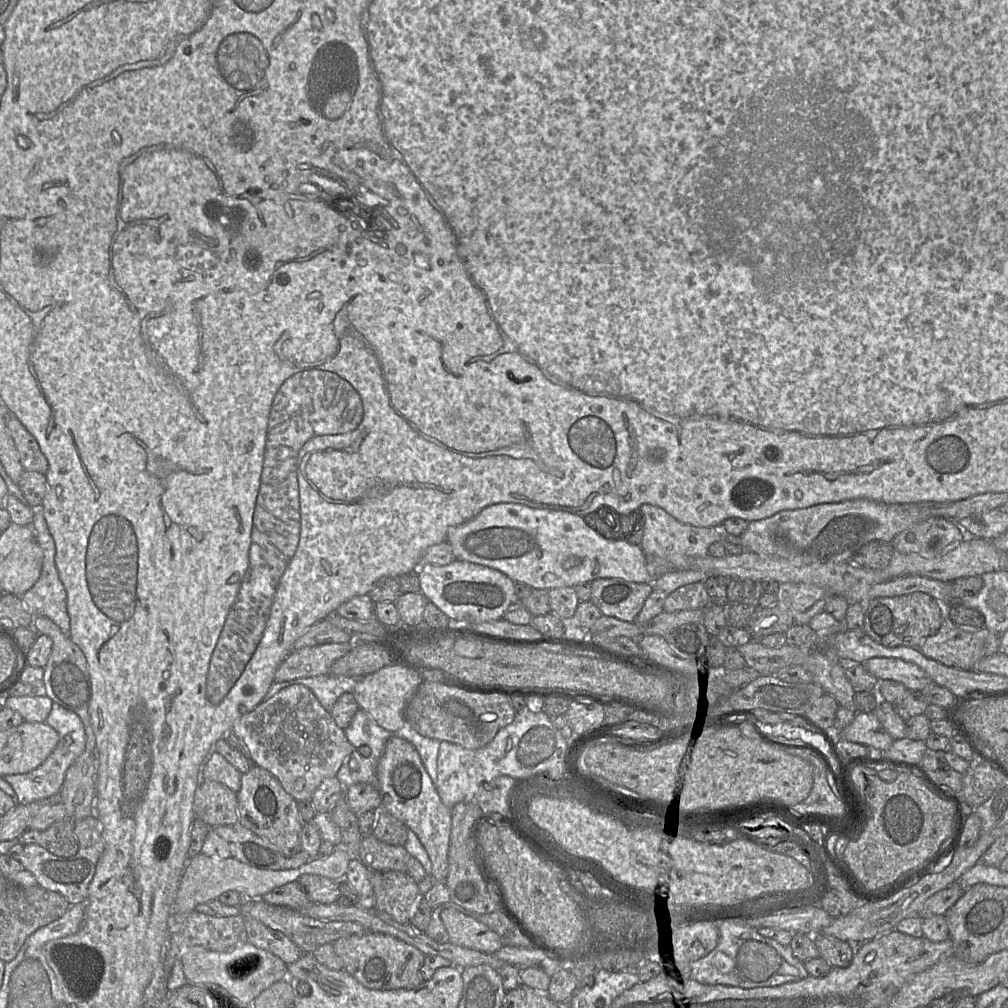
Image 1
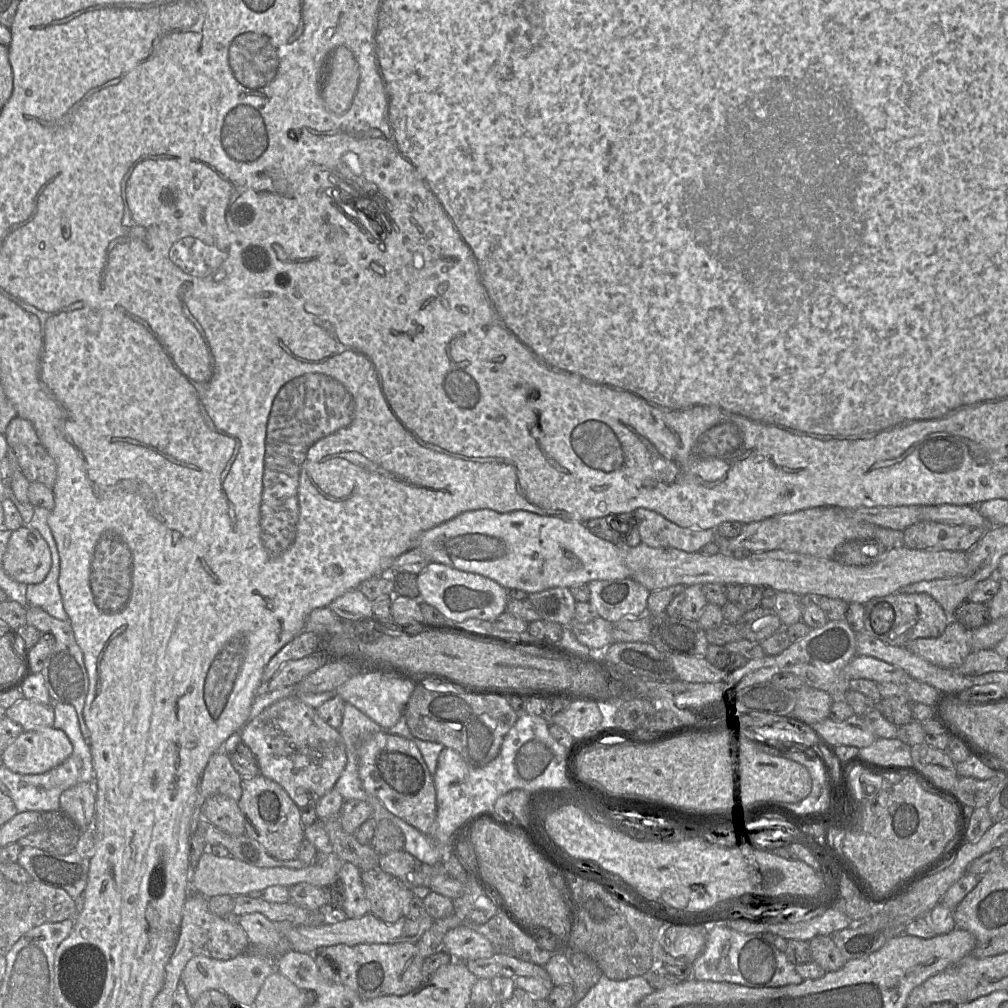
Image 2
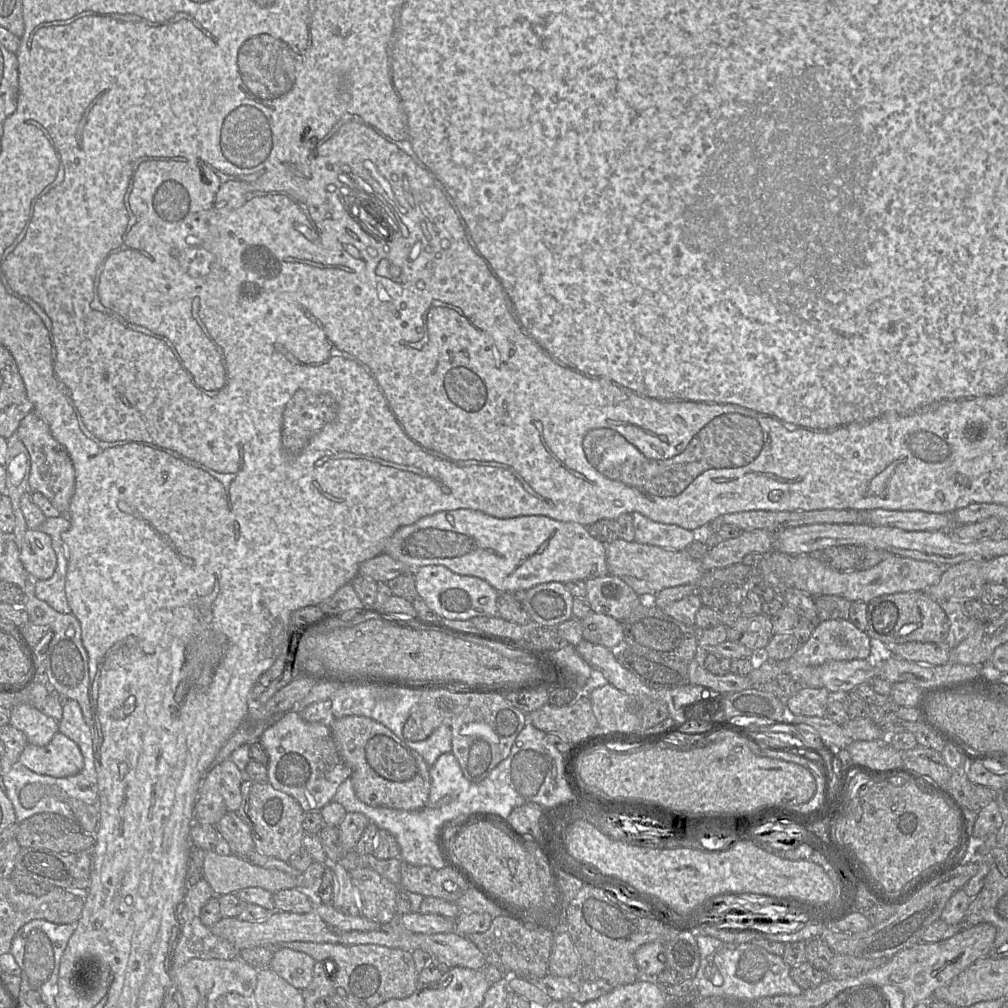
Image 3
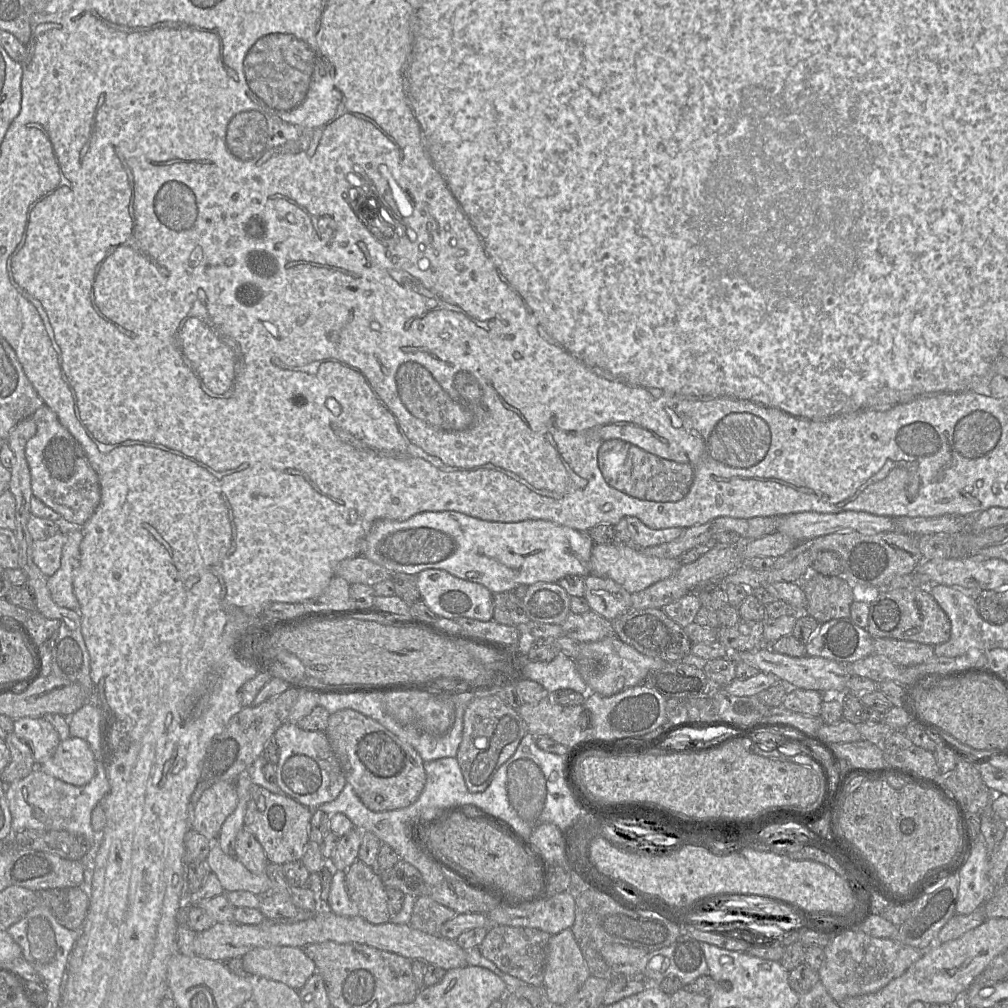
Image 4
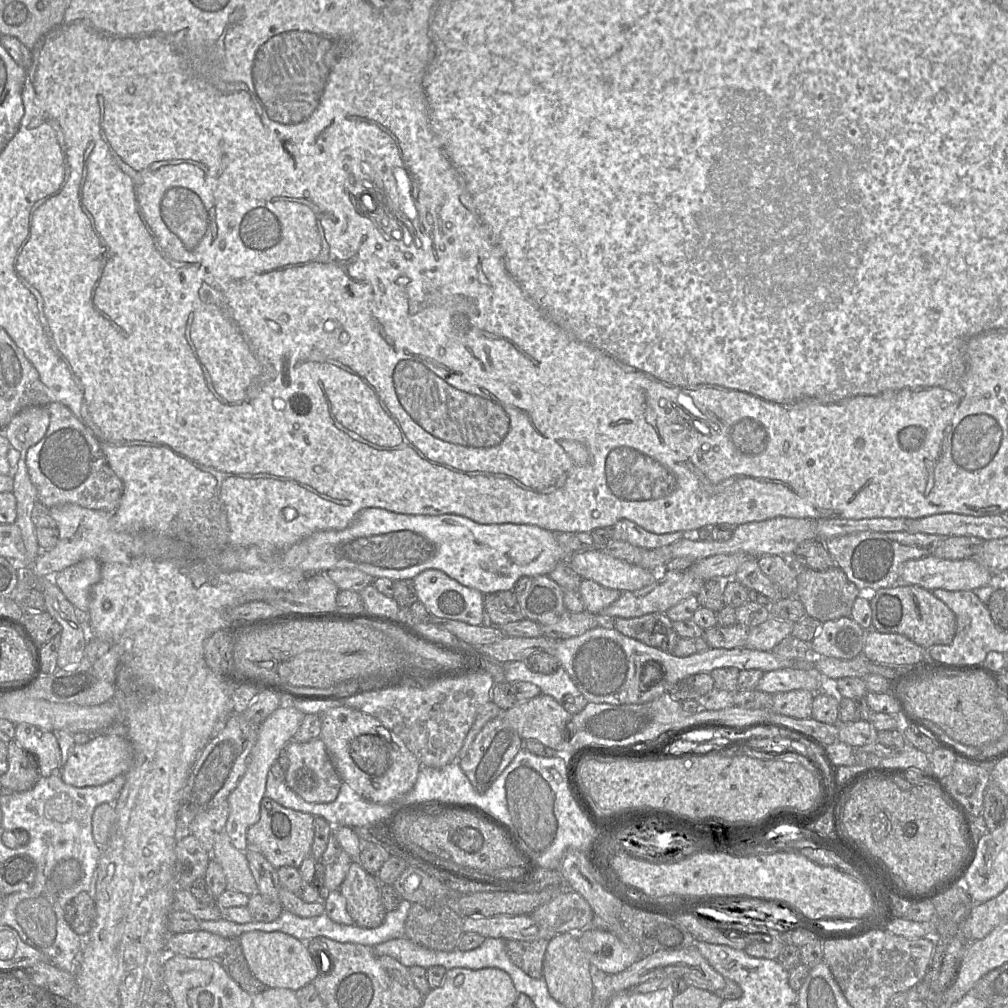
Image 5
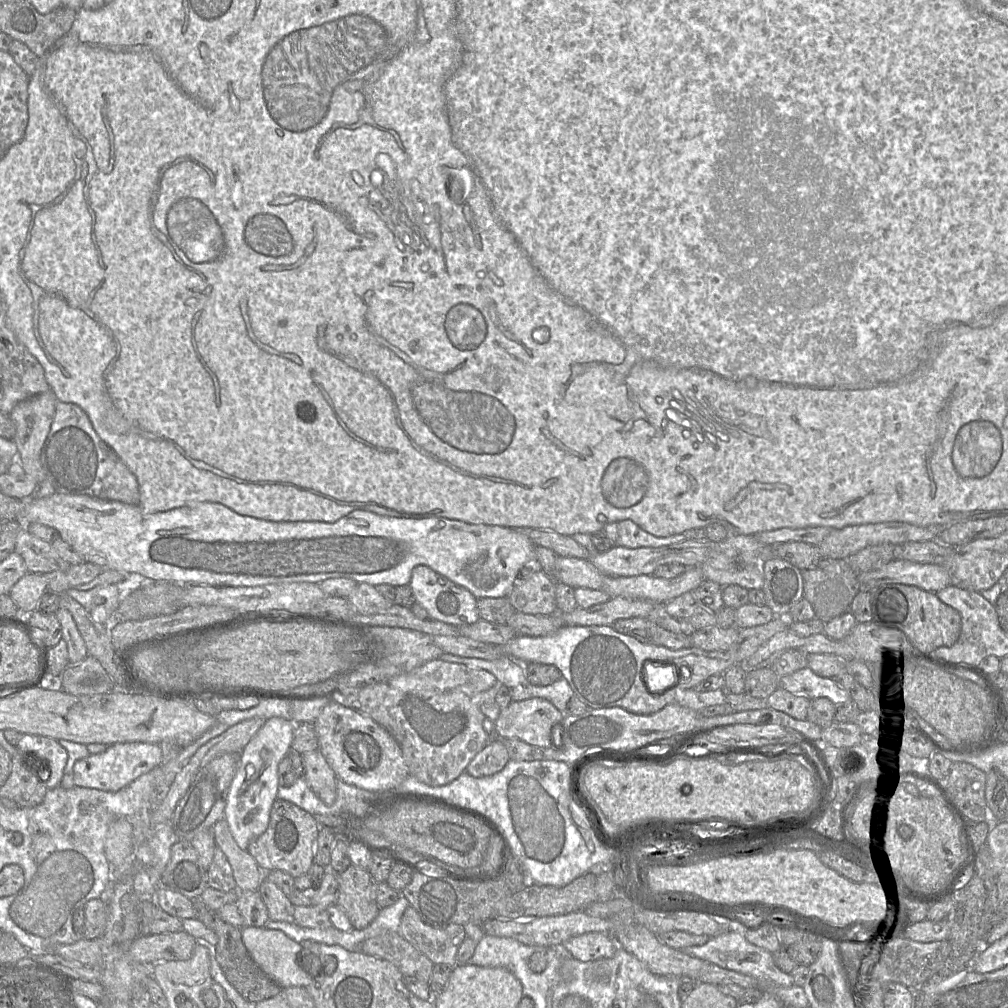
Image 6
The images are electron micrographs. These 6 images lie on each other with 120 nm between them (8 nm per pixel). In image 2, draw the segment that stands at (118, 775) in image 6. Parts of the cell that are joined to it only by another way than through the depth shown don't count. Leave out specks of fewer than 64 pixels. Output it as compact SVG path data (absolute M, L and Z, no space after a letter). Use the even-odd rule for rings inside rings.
M44 727L23 731L2 751L2 762L16 773L41 774L64 762L72 751L70 739L62 730Z

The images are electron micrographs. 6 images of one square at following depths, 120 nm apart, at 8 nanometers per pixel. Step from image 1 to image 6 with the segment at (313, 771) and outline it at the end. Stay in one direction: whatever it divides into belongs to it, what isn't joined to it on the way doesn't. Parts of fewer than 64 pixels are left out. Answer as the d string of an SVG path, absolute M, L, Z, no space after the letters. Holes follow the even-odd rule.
M319 749L301 756L304 765L303 776L308 786L322 802L332 805L336 799L336 774Z

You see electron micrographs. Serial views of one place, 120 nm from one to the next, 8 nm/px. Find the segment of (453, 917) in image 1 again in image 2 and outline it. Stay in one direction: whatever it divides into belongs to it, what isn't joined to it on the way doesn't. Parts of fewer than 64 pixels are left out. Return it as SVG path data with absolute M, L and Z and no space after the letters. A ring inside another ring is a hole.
M465 926L446 932L443 949L453 960L458 961L489 958L494 954L493 947L486 937Z

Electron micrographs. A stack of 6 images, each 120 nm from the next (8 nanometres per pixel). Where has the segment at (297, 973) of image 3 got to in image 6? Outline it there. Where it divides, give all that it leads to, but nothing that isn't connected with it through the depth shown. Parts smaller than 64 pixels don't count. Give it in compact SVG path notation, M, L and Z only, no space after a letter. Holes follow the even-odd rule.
M244 926L241 931L242 942L254 962L265 974L278 983L281 988L307 987L315 981L315 977L324 976L324 970L320 968L315 959L313 959L315 966L311 966L310 962L306 965L311 974L298 963L303 947L300 943L290 939L284 932L267 929L264 926Z

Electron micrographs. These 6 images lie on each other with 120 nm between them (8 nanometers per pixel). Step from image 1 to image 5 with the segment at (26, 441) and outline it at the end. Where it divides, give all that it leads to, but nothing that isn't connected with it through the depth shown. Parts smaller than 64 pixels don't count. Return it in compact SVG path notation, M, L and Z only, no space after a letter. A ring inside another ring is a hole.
M51 401L47 408L50 413L47 432L26 455L37 500L47 508L76 504L87 509L114 512L123 494L123 482L108 465L94 434L66 405Z

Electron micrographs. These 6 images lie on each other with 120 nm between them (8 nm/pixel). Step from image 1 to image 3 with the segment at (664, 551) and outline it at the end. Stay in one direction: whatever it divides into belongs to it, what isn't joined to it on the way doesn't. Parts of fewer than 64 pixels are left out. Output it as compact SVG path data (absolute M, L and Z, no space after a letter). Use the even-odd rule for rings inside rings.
M633 512L635 541L676 551L685 550L696 539L704 537L705 532L694 532L675 524L663 524Z

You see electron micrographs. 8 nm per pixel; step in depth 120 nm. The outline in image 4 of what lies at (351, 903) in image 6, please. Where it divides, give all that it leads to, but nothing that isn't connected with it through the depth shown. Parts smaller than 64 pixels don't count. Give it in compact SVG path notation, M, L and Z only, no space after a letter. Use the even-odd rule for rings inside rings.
M356 860L345 871L345 886L360 917L372 924L390 921L387 888L376 869Z

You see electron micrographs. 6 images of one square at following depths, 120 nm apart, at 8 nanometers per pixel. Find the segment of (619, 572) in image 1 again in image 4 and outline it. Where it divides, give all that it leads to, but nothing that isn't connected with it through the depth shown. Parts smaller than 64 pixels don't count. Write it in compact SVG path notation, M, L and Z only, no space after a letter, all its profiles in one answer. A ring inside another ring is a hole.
M447 510L421 512L405 521L377 520L362 542L359 555L392 573L417 575L426 569L443 569L458 578L482 584L495 594L512 591L520 584L558 583L560 579L569 575L586 577L591 573L590 557L593 546L594 542L587 532L580 532L548 520L497 522Z

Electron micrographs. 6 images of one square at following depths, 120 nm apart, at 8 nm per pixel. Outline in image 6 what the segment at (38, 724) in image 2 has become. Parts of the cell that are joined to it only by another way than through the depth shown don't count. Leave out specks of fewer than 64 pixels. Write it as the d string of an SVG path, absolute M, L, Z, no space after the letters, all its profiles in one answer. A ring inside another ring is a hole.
M22 734L21 739L16 745L23 762L29 764L37 763L35 768L40 773L42 782L47 789L60 786L64 768L67 762L67 751L59 742L53 738Z

